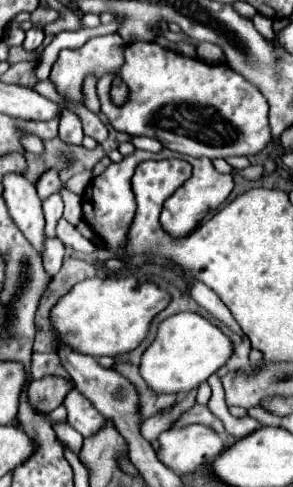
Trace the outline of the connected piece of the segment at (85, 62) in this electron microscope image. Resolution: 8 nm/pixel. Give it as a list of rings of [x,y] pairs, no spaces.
[[[118,33],[106,35],[106,37],[94,37],[94,39],[86,41],[78,49],[62,49],[58,59],[56,59],[56,63],[52,65],[50,81],[56,85],[56,91],[62,97],[66,97],[68,101],[84,105],[82,87],[84,87],[86,75],[94,75],[96,79],[100,79],[104,75],[116,73],[122,65],[124,65],[124,41],[122,41],[122,37]]]

